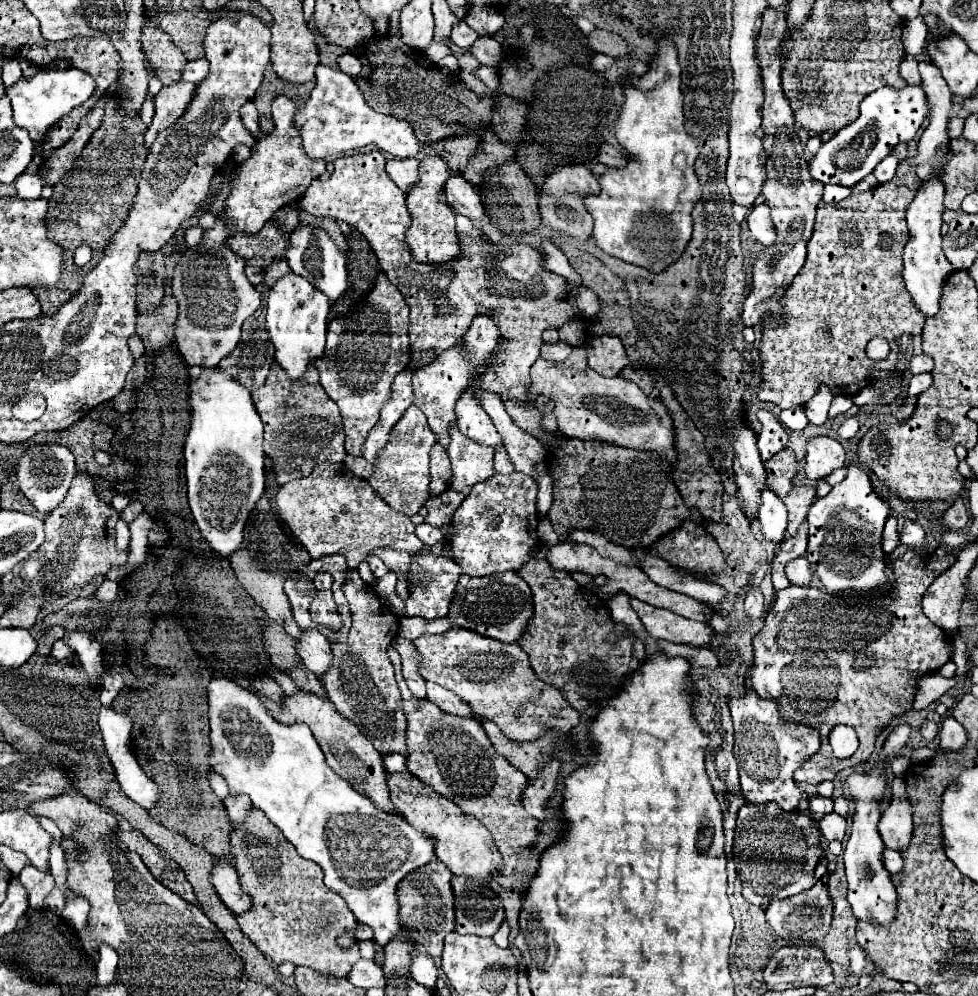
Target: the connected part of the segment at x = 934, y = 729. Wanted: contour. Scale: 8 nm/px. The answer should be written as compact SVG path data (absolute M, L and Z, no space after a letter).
M925 720L925 722L921 724L921 736L923 736L927 742L931 742L937 734L939 734L939 724L937 724L937 722Z

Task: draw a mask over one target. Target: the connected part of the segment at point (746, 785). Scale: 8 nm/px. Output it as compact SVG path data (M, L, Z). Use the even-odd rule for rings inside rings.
M745 686L743 700L729 700L733 724L735 724L735 758L739 762L741 790L747 802L765 804L777 802L781 810L795 810L801 792L793 782L793 772L819 752L819 732L811 726L797 724L793 720L783 720L775 700L765 700Z

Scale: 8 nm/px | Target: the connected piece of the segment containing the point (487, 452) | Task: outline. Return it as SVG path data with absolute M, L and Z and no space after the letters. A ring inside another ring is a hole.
M453 422L453 428L449 428L449 458L453 466L453 480L451 488L461 490L465 486L473 486L481 480L489 480L493 476L493 448L477 444L465 434L459 432L457 422Z

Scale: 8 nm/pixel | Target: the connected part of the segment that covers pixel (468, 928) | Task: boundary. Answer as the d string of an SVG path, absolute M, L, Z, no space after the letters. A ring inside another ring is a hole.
M451 878L455 894L455 930L461 934L493 936L505 920L501 898L481 880Z

